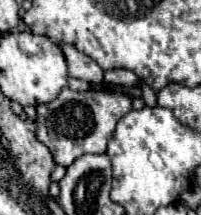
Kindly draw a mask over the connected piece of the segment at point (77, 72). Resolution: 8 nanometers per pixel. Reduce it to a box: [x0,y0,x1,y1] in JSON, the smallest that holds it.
[62,45,104,85]

